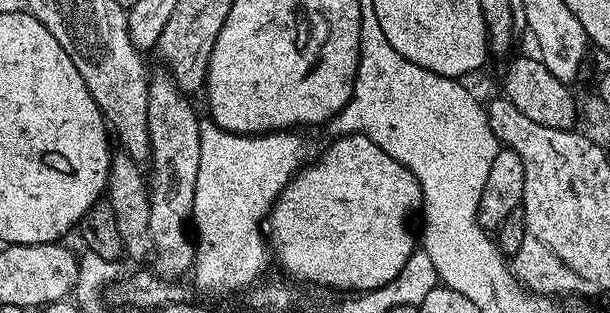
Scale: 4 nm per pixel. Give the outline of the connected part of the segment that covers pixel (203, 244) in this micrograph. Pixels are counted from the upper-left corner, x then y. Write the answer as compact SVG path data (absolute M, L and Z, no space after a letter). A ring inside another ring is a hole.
M208 118L201 120L199 174L195 178L195 202L191 221L195 229L191 277L193 276L192 283L198 289L201 287L213 296L225 296L228 292L237 292L245 287L248 289L262 279L261 271L264 270L265 263L271 260L271 249L263 235L263 221L268 217L281 191L301 171L307 160L305 140L297 135L301 134L286 130L244 136L223 130Z

